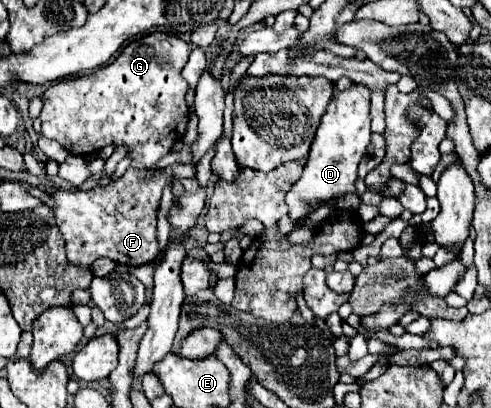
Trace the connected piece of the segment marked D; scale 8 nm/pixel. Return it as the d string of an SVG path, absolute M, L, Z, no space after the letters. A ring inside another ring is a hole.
M353 85L351 89L335 93L327 111L321 119L319 131L311 145L311 153L307 157L305 171L295 187L287 193L287 205L291 209L291 217L305 217L309 211L317 209L325 199L333 199L335 195L355 193L357 165L365 155L365 149L371 141L371 117L369 117L371 93L365 85Z

